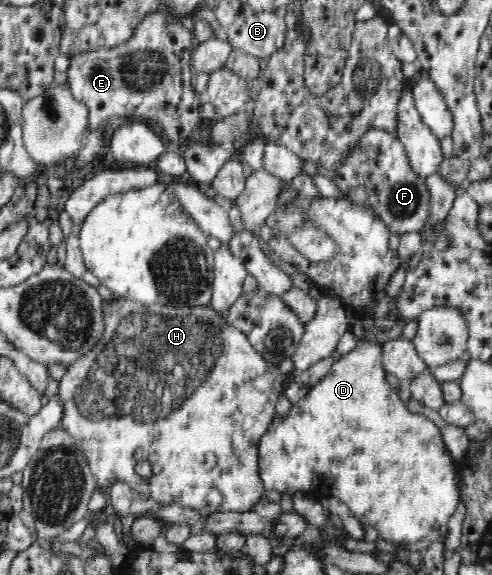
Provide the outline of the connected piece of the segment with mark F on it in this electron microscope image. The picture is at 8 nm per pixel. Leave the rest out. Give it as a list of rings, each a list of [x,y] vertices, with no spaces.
[[[368,129],[356,143],[349,145],[348,151],[340,157],[340,163],[334,164],[330,170],[336,171],[334,182],[345,197],[370,208],[387,225],[390,233],[420,233],[424,228],[424,224],[428,220],[428,188],[426,188],[424,177],[413,172],[408,165],[408,156],[405,154],[404,146],[395,133],[383,129]]]

